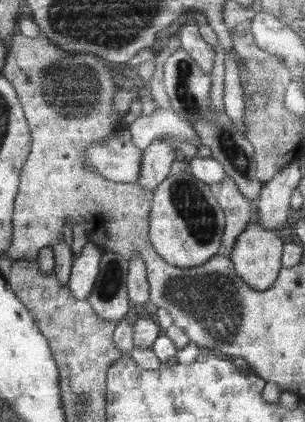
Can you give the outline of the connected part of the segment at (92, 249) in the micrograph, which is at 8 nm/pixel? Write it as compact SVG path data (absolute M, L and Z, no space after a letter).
M89 241L81 255L74 261L68 285L77 299L88 299L92 294L100 275L101 260L105 252L99 244Z

